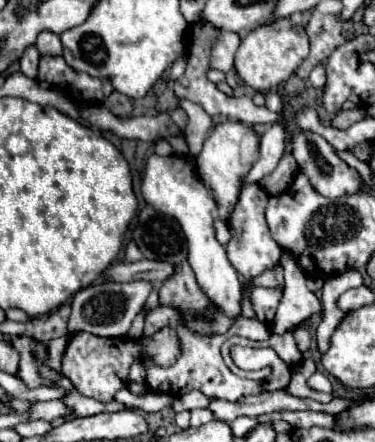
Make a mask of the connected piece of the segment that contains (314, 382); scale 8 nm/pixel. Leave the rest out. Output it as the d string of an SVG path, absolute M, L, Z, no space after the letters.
M315 372L315 374L307 380L307 386L313 388L313 390L319 390L319 392L331 392L331 382L329 382L321 372Z

